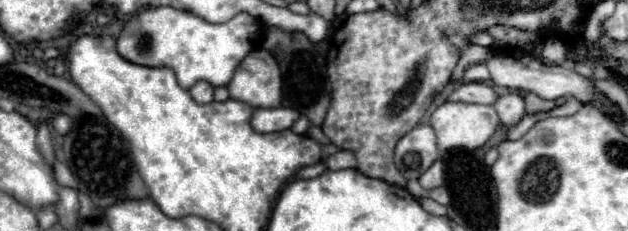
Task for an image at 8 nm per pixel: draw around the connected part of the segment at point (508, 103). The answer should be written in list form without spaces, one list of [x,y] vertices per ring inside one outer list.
[[[503,94],[495,104],[495,110],[499,114],[499,122],[505,128],[513,128],[525,116],[525,102],[517,94]]]

